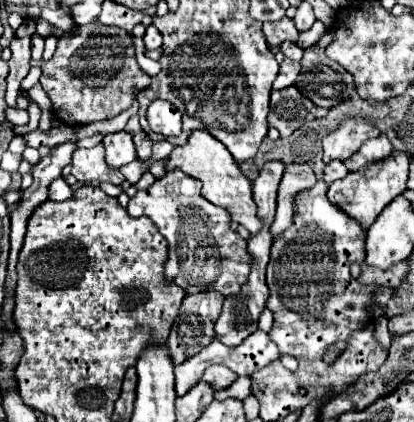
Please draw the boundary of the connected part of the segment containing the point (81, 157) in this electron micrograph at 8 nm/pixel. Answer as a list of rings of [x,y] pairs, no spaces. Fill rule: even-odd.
[[[101,145],[93,149],[75,149],[71,161],[71,175],[75,175],[81,183],[109,181],[113,185],[121,185],[121,181],[125,179],[117,169],[107,167],[105,151]]]

